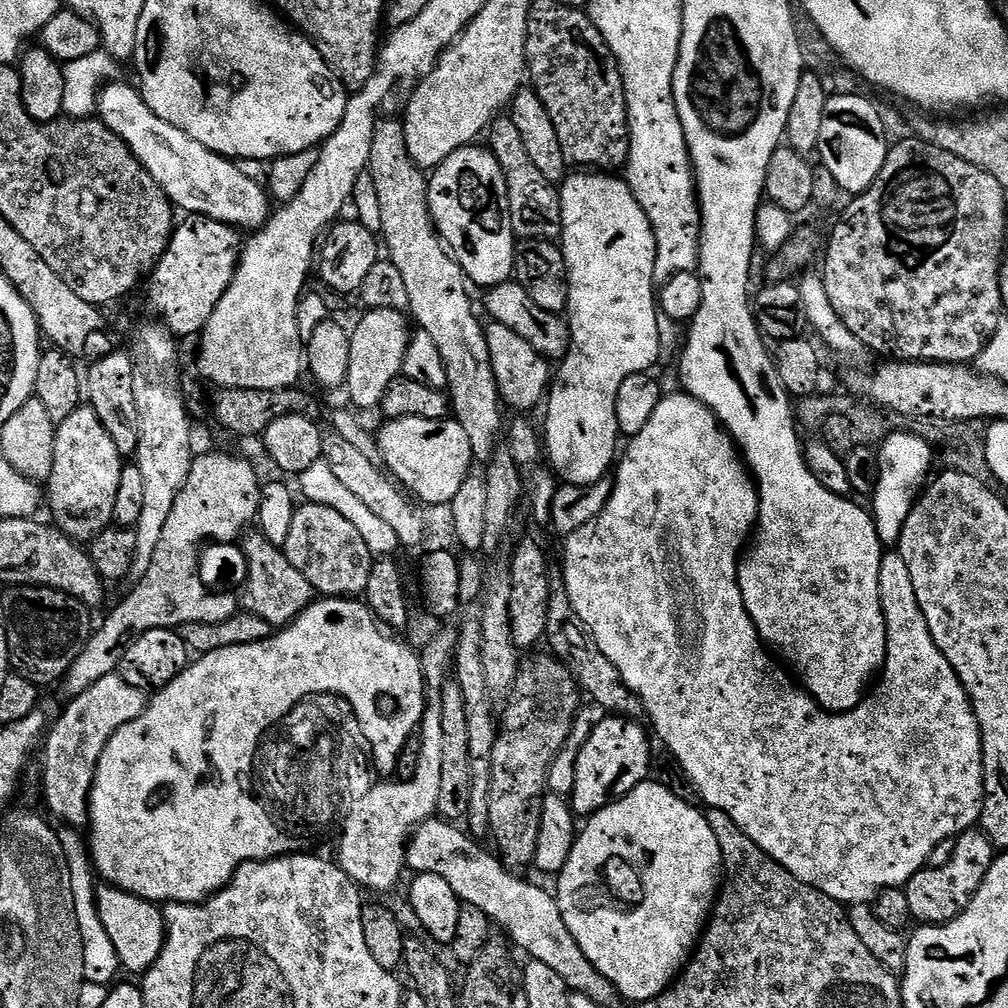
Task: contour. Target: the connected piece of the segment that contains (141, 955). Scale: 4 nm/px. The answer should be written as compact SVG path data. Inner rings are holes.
M101 883L96 889L96 905L98 918L102 918L102 926L106 926L106 934L110 934L114 950L118 950L121 969L125 973L149 972L164 949L166 921L161 905L138 898L129 892L121 892L115 884L106 883Z

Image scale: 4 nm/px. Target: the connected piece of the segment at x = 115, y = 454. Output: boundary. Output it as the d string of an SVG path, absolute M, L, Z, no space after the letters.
M82 406L78 410L74 410L74 414L70 414L70 418L66 418L66 422L56 425L56 437L54 438L54 470L50 470L50 478L46 481L46 508L52 511L50 517L51 523L60 531L65 532L70 539L77 542L91 542L95 536L102 534L112 524L112 515L114 514L114 497L118 495L118 482L122 482L122 470L125 461L122 459L120 451L114 446L114 440L110 438L110 434L106 434L106 426L102 426L102 422L98 418L96 411L90 406Z

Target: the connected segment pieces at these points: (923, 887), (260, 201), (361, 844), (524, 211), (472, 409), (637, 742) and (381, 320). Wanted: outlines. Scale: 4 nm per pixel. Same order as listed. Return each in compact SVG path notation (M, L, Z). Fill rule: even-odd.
M979 827L967 828L965 832L955 837L955 842L954 854L950 854L950 862L946 862L946 866L937 868L925 866L903 885L906 899L910 901L913 921L921 925L948 924L961 916L970 906L974 894L978 894L986 874L990 874L990 866L997 858L998 850Z
M117 80L106 84L97 96L98 118L122 138L131 152L158 182L177 209L198 216L209 216L237 230L259 230L270 215L270 196L256 180L251 180L235 161L202 146L185 131L160 118L144 100L139 89Z
M404 782L380 784L369 790L365 796L357 795L352 808L342 821L343 829L338 833L340 840L340 869L361 889L387 894L406 869L408 841L413 832L433 819L438 812L438 794L410 790Z
M512 119L493 120L486 136L486 144L494 158L498 158L498 166L502 166L502 174L506 178L508 217L512 220L512 231L520 240L555 241L560 235L560 193L557 185L547 181L538 166L534 166L530 154L526 154L526 146Z
M377 119L366 170L370 178L374 178L374 190L378 194L378 206L382 213L379 235L387 259L398 266L402 274L410 298L408 312L415 327L430 334L434 346L438 346L438 354L442 354L450 412L462 430L466 430L466 438L470 438L473 461L487 462L492 459L502 440L502 401L486 346L484 328L468 301L469 281L432 222L428 210L428 180L410 158L404 126L399 119Z
M608 714L594 726L590 738L586 738L586 746L582 746L578 754L578 764L574 770L574 790L570 803L577 817L587 818L601 812L649 779L654 751L648 745L648 736L642 725L635 720Z
M374 308L363 313L365 316L350 332L350 366L346 389L348 396L360 408L379 409L382 394L390 382L404 371L404 359L408 349L410 320L403 312L392 308Z

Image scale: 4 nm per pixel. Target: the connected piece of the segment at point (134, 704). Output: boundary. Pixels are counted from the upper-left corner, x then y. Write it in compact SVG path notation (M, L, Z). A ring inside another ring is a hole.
M113 674L102 678L102 682L94 682L94 686L90 686L90 690L86 690L82 694L71 697L67 701L68 705L64 708L64 713L60 717L55 717L54 723L47 729L46 739L42 744L42 753L44 752L44 800L48 803L48 808L61 820L64 824L69 824L72 828L83 829L88 822L88 799L92 793L92 783L94 782L94 774L98 770L98 762L102 758L102 750L106 750L106 742L110 742L110 738L114 738L114 734L118 730L122 730L122 726L126 726L126 722L134 722L134 718L138 718L144 713L148 706L149 697L142 690L138 690L138 686L130 686L130 682L126 682L118 674Z

